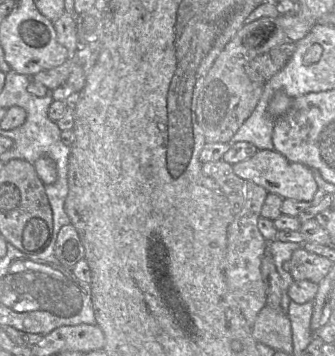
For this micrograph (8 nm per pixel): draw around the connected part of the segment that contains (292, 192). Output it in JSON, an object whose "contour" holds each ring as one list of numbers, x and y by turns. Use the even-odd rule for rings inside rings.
{"contour":[[275,150,257,151,248,160,233,165,234,173,245,182,262,186,268,193,276,194,283,199,309,202,318,191,314,172,307,166,292,162]]}

